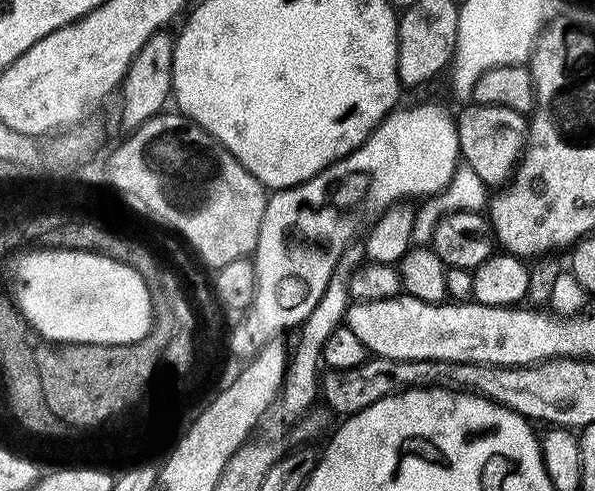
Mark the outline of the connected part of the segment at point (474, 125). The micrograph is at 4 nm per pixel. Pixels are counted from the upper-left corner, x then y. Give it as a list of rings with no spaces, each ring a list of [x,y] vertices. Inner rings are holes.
[[[475,102],[474,110],[468,109],[467,106],[461,107],[460,110],[460,116],[458,112],[455,122],[463,163],[472,166],[487,186],[507,185],[526,148],[526,124],[521,113],[497,104]]]

